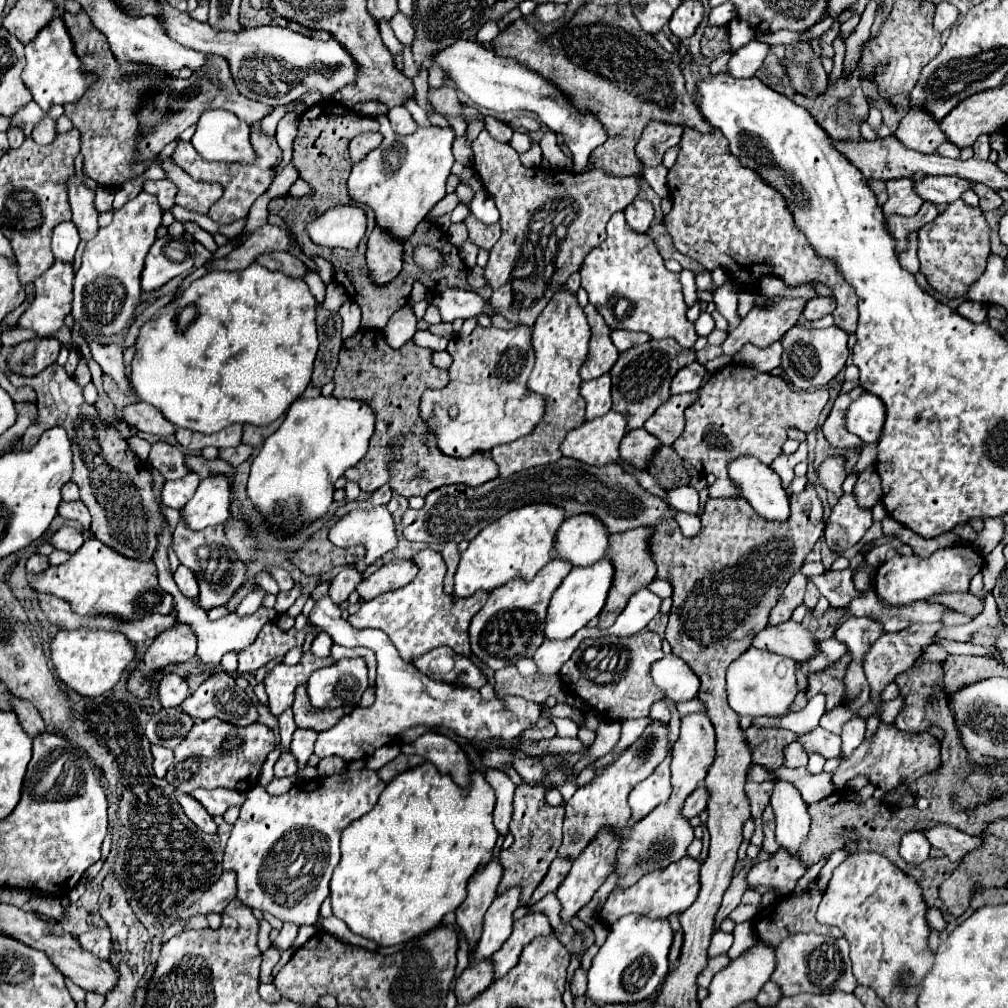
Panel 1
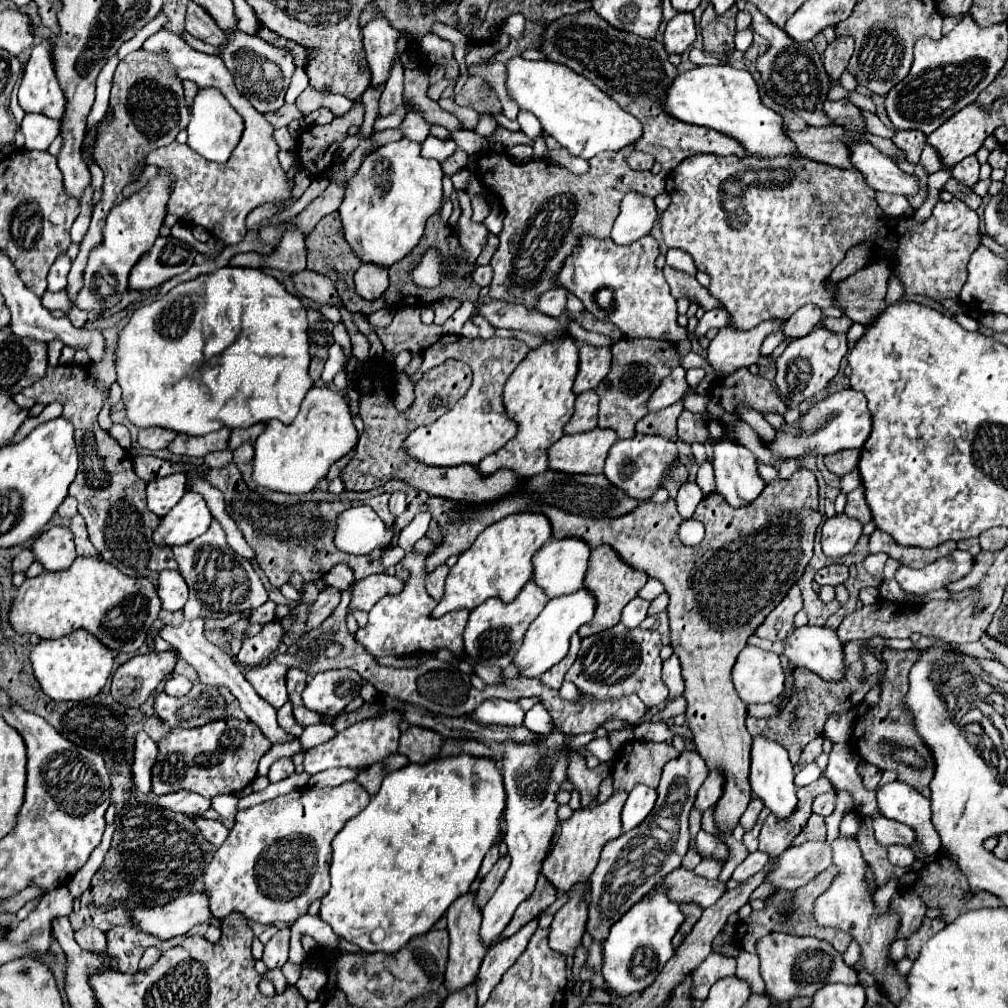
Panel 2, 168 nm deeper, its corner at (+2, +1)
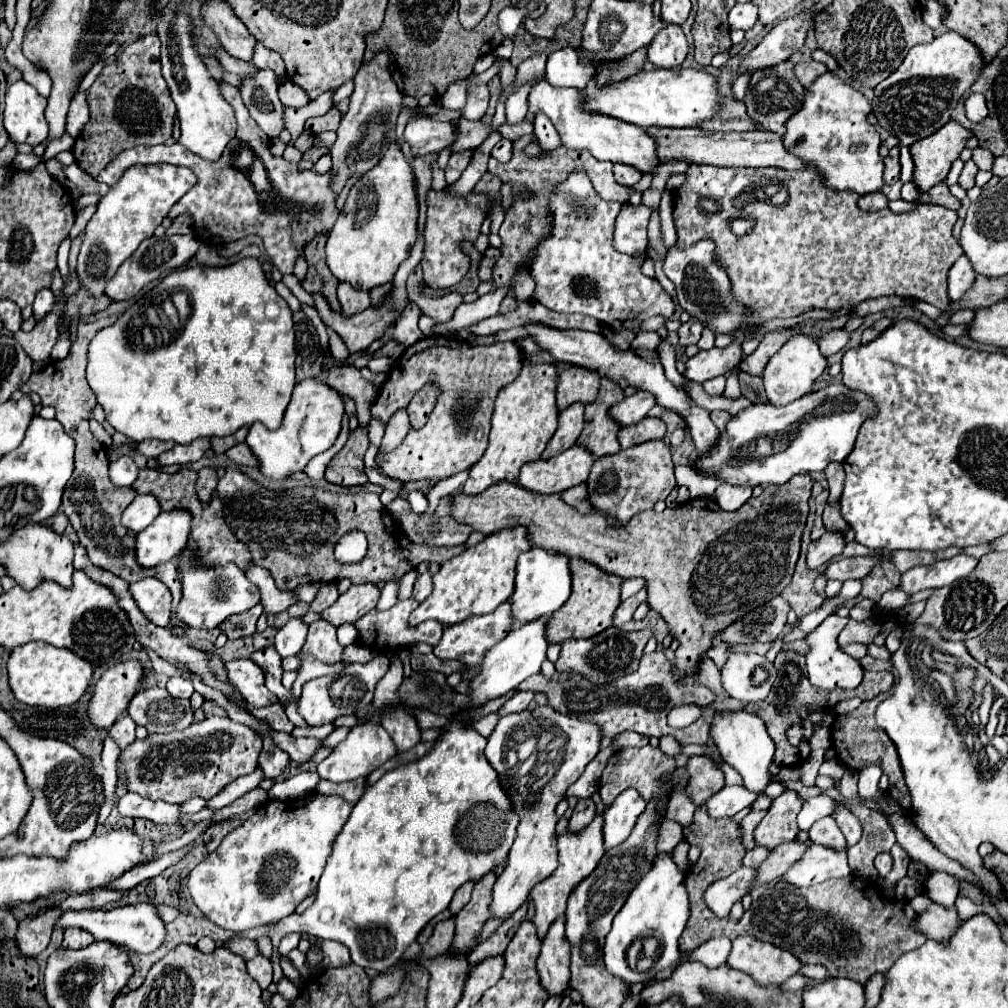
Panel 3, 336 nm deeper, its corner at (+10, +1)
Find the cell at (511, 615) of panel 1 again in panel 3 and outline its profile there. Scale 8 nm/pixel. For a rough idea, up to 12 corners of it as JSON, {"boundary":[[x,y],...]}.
{"boundary":[[510,603],[446,627],[438,659],[478,667],[510,631]]}

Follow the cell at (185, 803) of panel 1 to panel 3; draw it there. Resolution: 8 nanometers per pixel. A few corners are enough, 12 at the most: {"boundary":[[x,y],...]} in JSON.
{"boundary":[[240,819],[216,823],[202,835],[206,849],[212,851],[220,841],[242,825]]}

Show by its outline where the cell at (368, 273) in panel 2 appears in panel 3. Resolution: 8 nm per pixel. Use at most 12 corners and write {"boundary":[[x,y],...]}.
{"boundary":[[338,285],[340,313],[362,313],[370,305],[370,293]]}

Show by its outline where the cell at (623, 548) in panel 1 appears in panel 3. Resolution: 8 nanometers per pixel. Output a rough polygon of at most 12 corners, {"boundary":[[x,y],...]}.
{"boundary":[[570,559],[572,595],[546,639],[588,639],[612,625],[622,579]]}

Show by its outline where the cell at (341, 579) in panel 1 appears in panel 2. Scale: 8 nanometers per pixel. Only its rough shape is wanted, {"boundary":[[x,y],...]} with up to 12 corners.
{"boundary":[[322,589],[310,607],[306,631],[318,627],[340,603],[340,589]]}

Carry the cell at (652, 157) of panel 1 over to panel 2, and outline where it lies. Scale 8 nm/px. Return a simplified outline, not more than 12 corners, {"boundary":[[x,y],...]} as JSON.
{"boundary":[[628,155],[628,165],[632,169],[652,169],[652,155]]}

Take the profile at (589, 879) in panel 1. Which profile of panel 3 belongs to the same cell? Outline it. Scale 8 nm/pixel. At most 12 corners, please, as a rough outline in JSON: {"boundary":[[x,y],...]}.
{"boundary":[[564,917],[550,927],[538,957],[540,985],[562,997],[570,981]]}

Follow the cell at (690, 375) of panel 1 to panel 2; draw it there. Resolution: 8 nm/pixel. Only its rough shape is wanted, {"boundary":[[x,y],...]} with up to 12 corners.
{"boundary":[[678,367],[652,393],[650,411],[680,401],[690,387]]}

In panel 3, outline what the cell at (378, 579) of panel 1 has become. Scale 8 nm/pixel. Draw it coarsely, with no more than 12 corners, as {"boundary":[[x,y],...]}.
{"boundary":[[352,585],[320,619],[340,627],[376,607],[376,585]]}

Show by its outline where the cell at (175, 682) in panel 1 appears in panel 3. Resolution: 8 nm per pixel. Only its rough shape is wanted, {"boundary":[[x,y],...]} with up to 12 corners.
{"boundary":[[170,677],[166,689],[176,699],[190,699],[192,681]]}

